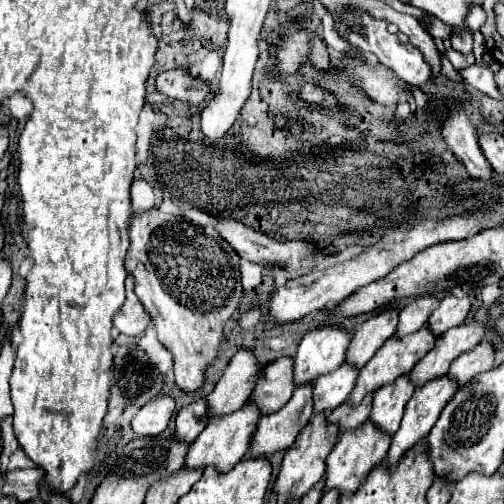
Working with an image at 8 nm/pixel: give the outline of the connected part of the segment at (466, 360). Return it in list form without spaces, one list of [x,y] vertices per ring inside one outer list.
[[[483,341],[477,347],[473,347],[473,351],[461,355],[461,359],[455,359],[447,375],[457,383],[457,389],[461,389],[475,375],[489,371],[491,363],[493,363],[493,345],[489,341]]]

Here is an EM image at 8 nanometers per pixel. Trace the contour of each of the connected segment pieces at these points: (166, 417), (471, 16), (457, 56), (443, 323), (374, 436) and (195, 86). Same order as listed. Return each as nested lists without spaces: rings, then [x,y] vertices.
[[[161,397],[155,401],[149,401],[147,405],[143,405],[137,415],[131,421],[131,427],[137,435],[143,437],[155,437],[159,433],[163,433],[173,417],[175,411],[175,401],[171,397]]]
[[[472,5],[470,11],[465,17],[465,25],[469,29],[479,29],[481,23],[484,23],[486,19],[486,14],[483,9],[478,5]]]
[[[453,49],[445,51],[445,55],[447,55],[447,59],[453,63],[453,67],[455,67],[457,71],[467,69],[467,67],[471,67],[471,65],[475,63],[475,57],[473,57],[473,55],[461,55],[461,53],[453,51]]]
[[[455,295],[445,297],[439,303],[439,307],[433,311],[433,315],[429,317],[429,321],[427,321],[429,331],[435,337],[439,337],[445,331],[449,331],[451,327],[459,327],[465,321],[467,313],[469,313],[469,303],[471,303],[469,295],[465,295],[461,299],[457,299]]]
[[[363,423],[359,429],[343,433],[337,441],[337,445],[333,447],[333,451],[329,453],[325,465],[325,487],[323,493],[337,489],[339,495],[353,495],[361,483],[367,479],[367,475],[379,465],[383,463],[387,449],[391,445],[391,439],[385,439],[385,435],[381,435],[381,431],[377,431],[377,427],[373,427],[373,423]]]
[[[171,69],[155,77],[155,91],[169,99],[183,99],[193,105],[199,105],[211,93],[211,87],[209,85],[205,87],[205,83],[201,83],[199,79],[193,79],[189,71]]]

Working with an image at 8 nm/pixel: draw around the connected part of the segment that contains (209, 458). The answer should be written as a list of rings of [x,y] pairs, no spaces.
[[[245,403],[239,411],[233,415],[225,415],[221,419],[213,419],[207,423],[207,427],[201,431],[201,435],[189,445],[189,451],[185,455],[185,469],[199,469],[199,467],[215,467],[219,473],[227,473],[239,463],[247,451],[249,451],[249,439],[257,427],[259,411],[253,403]]]

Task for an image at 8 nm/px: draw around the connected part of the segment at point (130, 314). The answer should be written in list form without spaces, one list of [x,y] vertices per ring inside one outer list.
[[[131,275],[125,279],[125,287],[127,287],[127,299],[125,299],[123,307],[117,311],[117,315],[113,319],[113,327],[125,335],[141,335],[147,329],[147,325],[151,323],[151,317],[147,311],[143,311],[143,305],[133,291]]]

